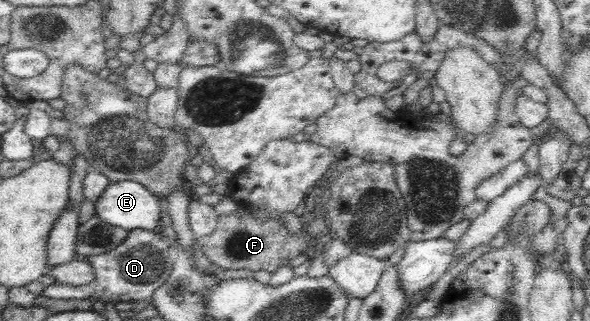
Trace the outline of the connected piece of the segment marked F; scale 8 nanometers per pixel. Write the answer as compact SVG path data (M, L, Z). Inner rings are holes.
M235 214L219 216L216 229L211 234L198 238L197 243L208 263L218 270L251 269L255 272L266 270L272 273L278 265L288 263L300 251L310 250L308 240L304 233L292 235L278 222L260 221L252 214L239 219Z

